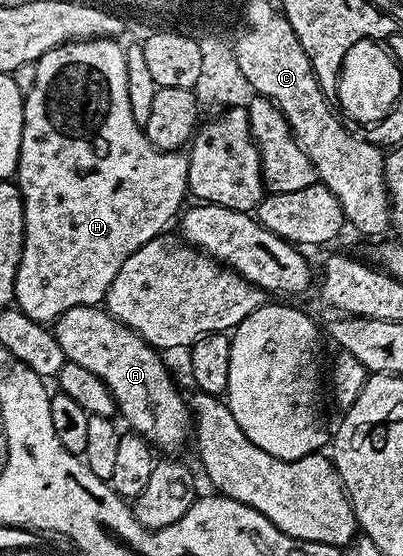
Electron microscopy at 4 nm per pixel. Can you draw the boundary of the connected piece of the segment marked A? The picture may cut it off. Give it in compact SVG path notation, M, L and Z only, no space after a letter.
M102 306L74 307L69 309L53 324L56 341L61 345L63 358L68 363L81 365L81 369L89 369L99 380L110 389L115 398L118 414L123 414L123 419L128 423L134 434L143 436L152 448L163 453L175 453L183 442L190 440L193 435L193 420L188 400L183 399L177 384L171 380L167 367L156 348L151 347L133 329L124 323L118 323Z

